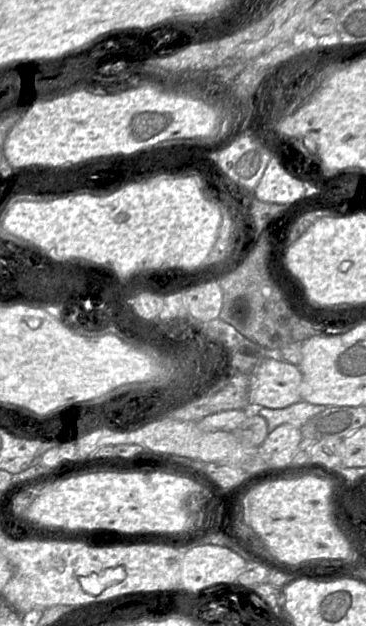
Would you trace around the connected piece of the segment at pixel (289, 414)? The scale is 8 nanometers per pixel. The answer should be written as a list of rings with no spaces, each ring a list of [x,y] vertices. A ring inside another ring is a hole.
[[[299,401],[285,408],[272,409],[268,407],[254,407],[254,412],[265,418],[268,424],[268,434],[282,424],[291,424],[296,428],[312,416],[324,411],[328,406]]]

